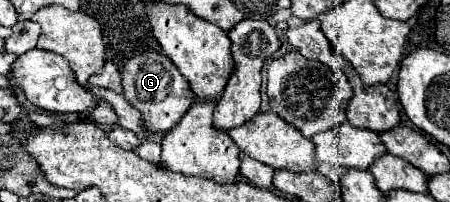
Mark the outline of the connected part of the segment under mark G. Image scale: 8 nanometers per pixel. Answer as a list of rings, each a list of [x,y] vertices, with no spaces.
[[[143,51],[125,63],[123,67],[123,87],[125,99],[137,107],[151,131],[169,131],[183,117],[183,113],[195,101],[189,81],[177,71],[175,63],[157,51]]]

